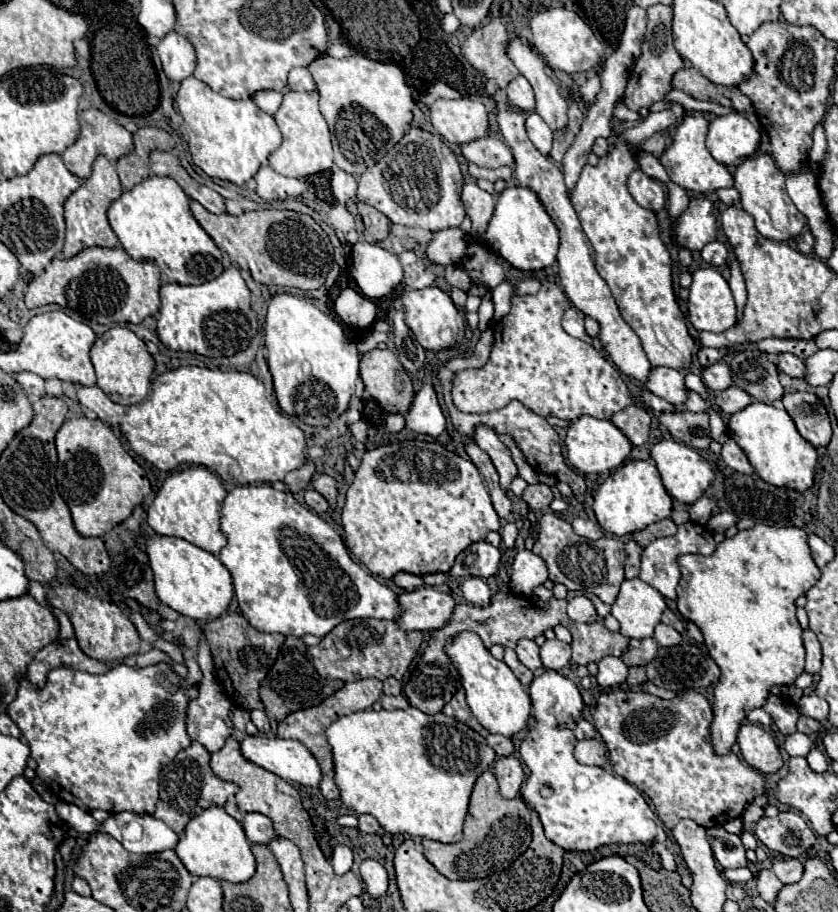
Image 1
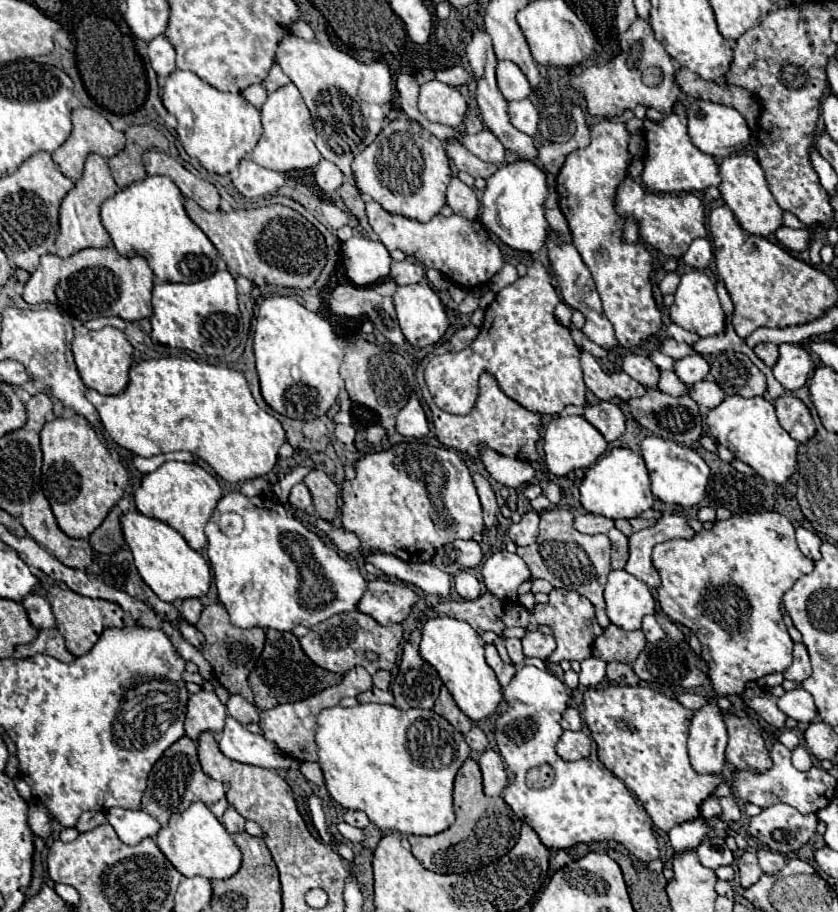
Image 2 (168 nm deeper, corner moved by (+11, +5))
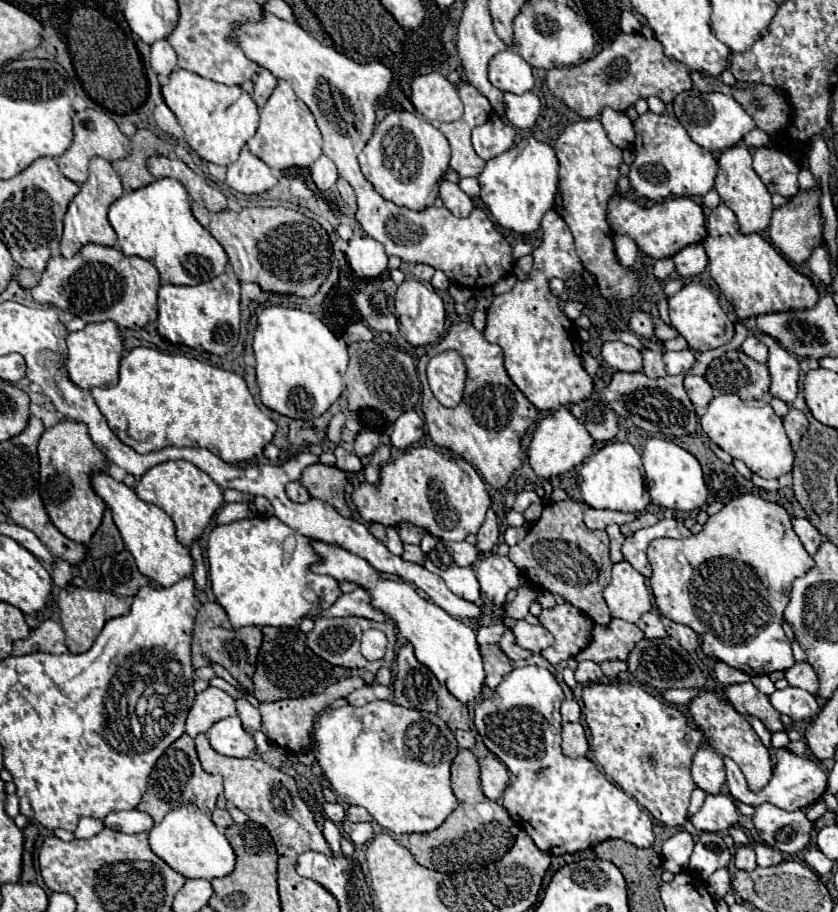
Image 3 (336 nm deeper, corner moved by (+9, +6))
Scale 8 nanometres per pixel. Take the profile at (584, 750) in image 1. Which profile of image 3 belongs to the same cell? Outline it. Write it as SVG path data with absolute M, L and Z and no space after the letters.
M566 723L562 727L562 751L568 757L580 757L588 753L588 741L580 723Z

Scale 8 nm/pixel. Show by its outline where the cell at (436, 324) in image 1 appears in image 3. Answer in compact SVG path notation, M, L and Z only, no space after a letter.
M406 279L394 297L396 305L396 317L398 317L398 327L400 335L412 343L412 345L430 345L436 343L444 335L444 321L446 321L446 311L444 311L444 301L442 297L426 283L416 281L416 279Z

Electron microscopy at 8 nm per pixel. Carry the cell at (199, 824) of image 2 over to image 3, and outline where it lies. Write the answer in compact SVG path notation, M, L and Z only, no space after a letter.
M184 805L170 811L162 819L162 823L152 827L148 835L150 835L152 851L186 879L194 879L194 877L216 879L216 877L226 877L234 871L236 855L232 845L212 823L210 815L200 813L196 805Z

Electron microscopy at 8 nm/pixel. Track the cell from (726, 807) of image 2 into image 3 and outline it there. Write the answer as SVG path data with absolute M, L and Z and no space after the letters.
M708 795L702 809L692 815L692 825L698 831L724 831L728 827L734 827L738 823L740 811L734 805L734 801L726 795Z

